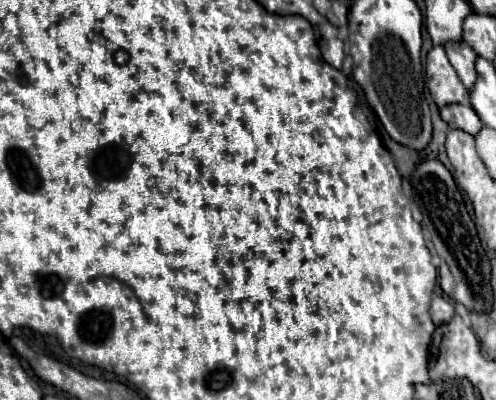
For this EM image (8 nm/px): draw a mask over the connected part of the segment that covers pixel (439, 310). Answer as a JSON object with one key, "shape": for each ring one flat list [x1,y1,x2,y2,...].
{"shape":[[434,296,432,304,430,304,430,318,432,318,432,322,436,326,440,326,440,324,448,322,452,316,454,316,454,306,446,298]]}

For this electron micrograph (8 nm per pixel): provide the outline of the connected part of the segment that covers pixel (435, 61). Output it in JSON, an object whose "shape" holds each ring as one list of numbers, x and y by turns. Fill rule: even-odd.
{"shape":[[434,46,426,58,426,78,432,100,438,108,448,104,468,104,468,94,456,76,456,70,448,62,442,46]]}

